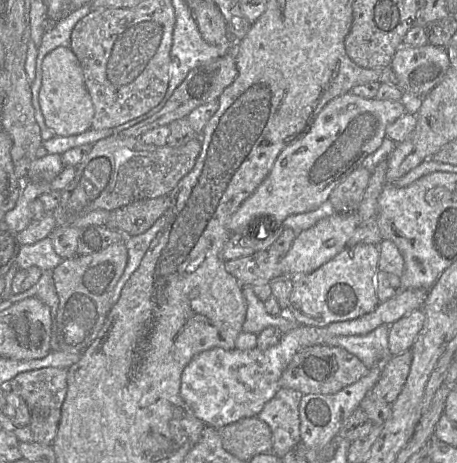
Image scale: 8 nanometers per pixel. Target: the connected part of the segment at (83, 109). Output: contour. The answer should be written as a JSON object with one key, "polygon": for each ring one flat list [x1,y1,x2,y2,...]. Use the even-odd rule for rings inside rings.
{"polygon":[[57,47,45,56,39,104,46,126,57,136,73,136,91,129,94,106,83,80,83,70,71,47]]}

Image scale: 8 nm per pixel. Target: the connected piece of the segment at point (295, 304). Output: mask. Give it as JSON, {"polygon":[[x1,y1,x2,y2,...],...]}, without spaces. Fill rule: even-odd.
{"polygon":[[377,245,346,246,315,271,291,277,292,291,286,309,287,315,299,325,325,327,372,312,379,303,375,281,378,259]]}

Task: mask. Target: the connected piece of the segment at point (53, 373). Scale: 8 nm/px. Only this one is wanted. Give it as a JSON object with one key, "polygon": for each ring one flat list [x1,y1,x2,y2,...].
{"polygon":[[48,367,22,372,10,380,6,388,19,395,28,406,31,415,28,426,32,432,33,441,42,445,52,445,67,393,67,369]]}

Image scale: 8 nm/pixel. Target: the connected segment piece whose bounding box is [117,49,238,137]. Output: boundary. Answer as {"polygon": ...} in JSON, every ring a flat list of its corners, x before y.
{"polygon":[[228,52,208,63,200,65,191,70,182,83,175,89,171,97,161,110,151,117,117,133,124,137,140,137,142,134,160,127,168,125,178,119,186,118,195,108,208,102,218,100,222,92,235,80,238,74,236,61,233,52]]}

